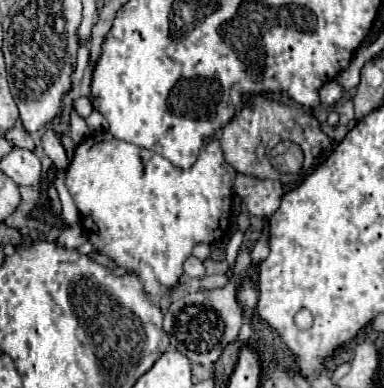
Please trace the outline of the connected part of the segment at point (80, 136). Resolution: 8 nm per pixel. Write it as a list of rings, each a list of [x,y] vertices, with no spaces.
[[[71,110],[71,128],[69,128],[69,136],[73,138],[75,144],[83,142],[87,136],[89,136],[89,128],[85,124],[85,120],[81,116],[77,116],[73,110]]]

